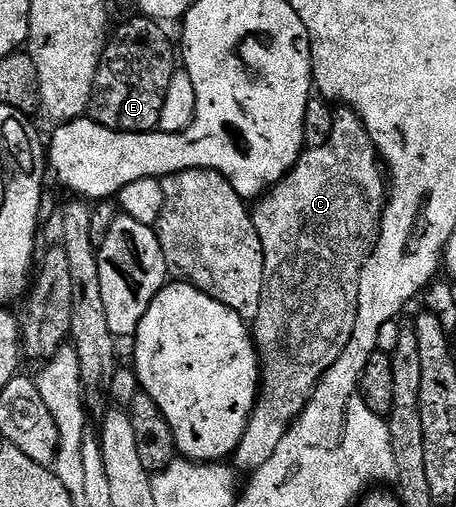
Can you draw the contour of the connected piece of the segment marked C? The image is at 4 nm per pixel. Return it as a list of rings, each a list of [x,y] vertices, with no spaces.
[[[341,110],[333,117],[331,138],[327,138],[327,142],[323,146],[302,152],[300,158],[297,159],[296,166],[252,205],[253,225],[259,234],[259,242],[263,242],[265,285],[263,286],[263,294],[259,302],[259,310],[251,321],[251,335],[259,361],[257,404],[253,407],[253,413],[249,415],[247,430],[243,430],[243,438],[231,457],[232,467],[238,473],[255,473],[259,470],[259,466],[265,465],[271,459],[271,454],[275,454],[275,449],[279,446],[279,442],[283,442],[283,434],[287,434],[289,427],[297,421],[298,416],[307,406],[309,397],[317,389],[317,383],[321,381],[323,374],[327,370],[331,370],[331,366],[335,366],[335,358],[339,358],[339,354],[343,354],[347,342],[351,342],[351,334],[355,330],[357,303],[359,302],[359,278],[361,277],[363,266],[368,262],[369,255],[372,254],[373,248],[377,244],[377,234],[381,230],[381,214],[385,207],[386,199],[387,180],[383,175],[383,161],[377,155],[377,147],[371,142],[371,134],[367,134],[363,122],[356,114],[348,110]]]

